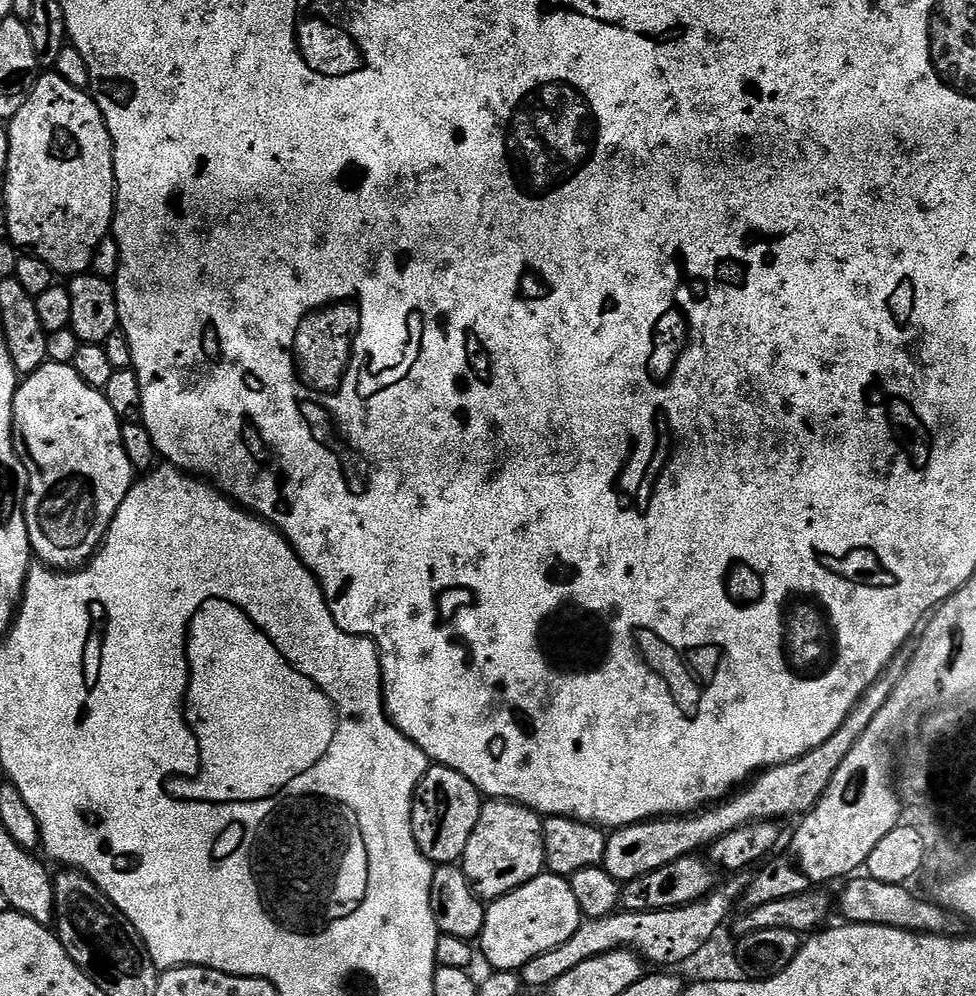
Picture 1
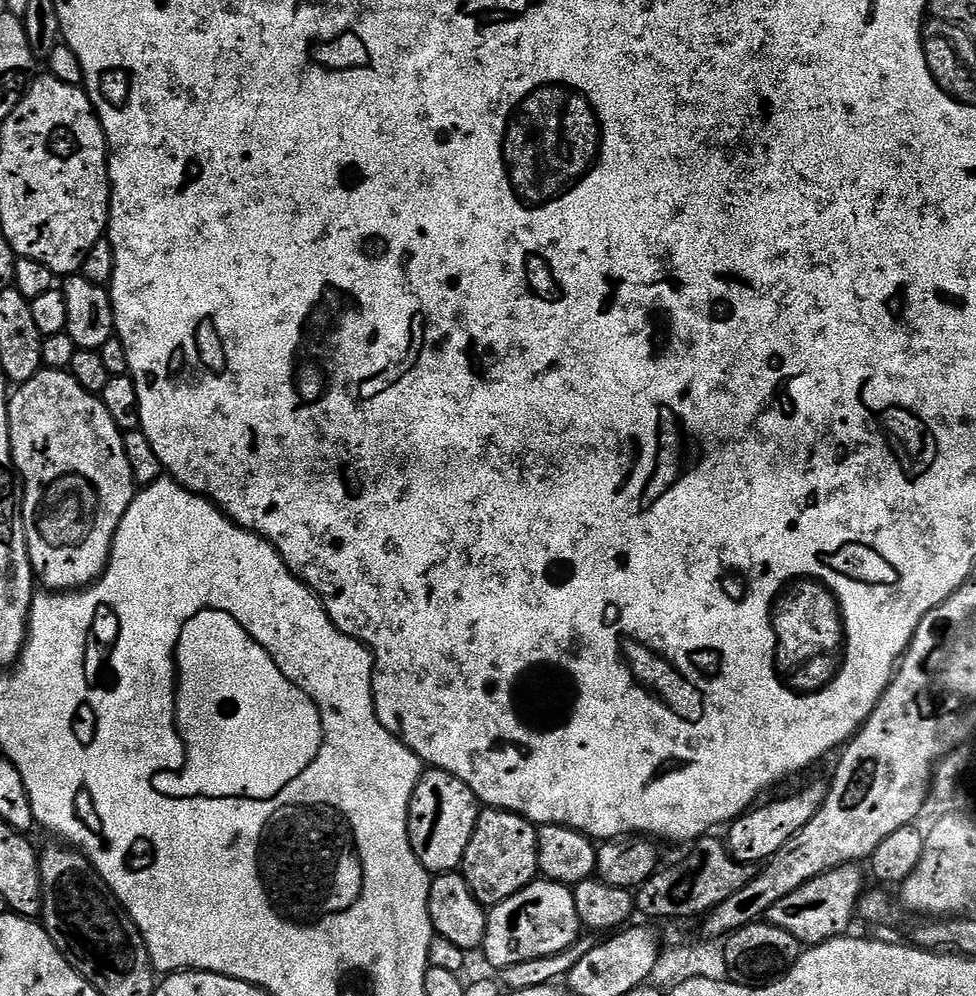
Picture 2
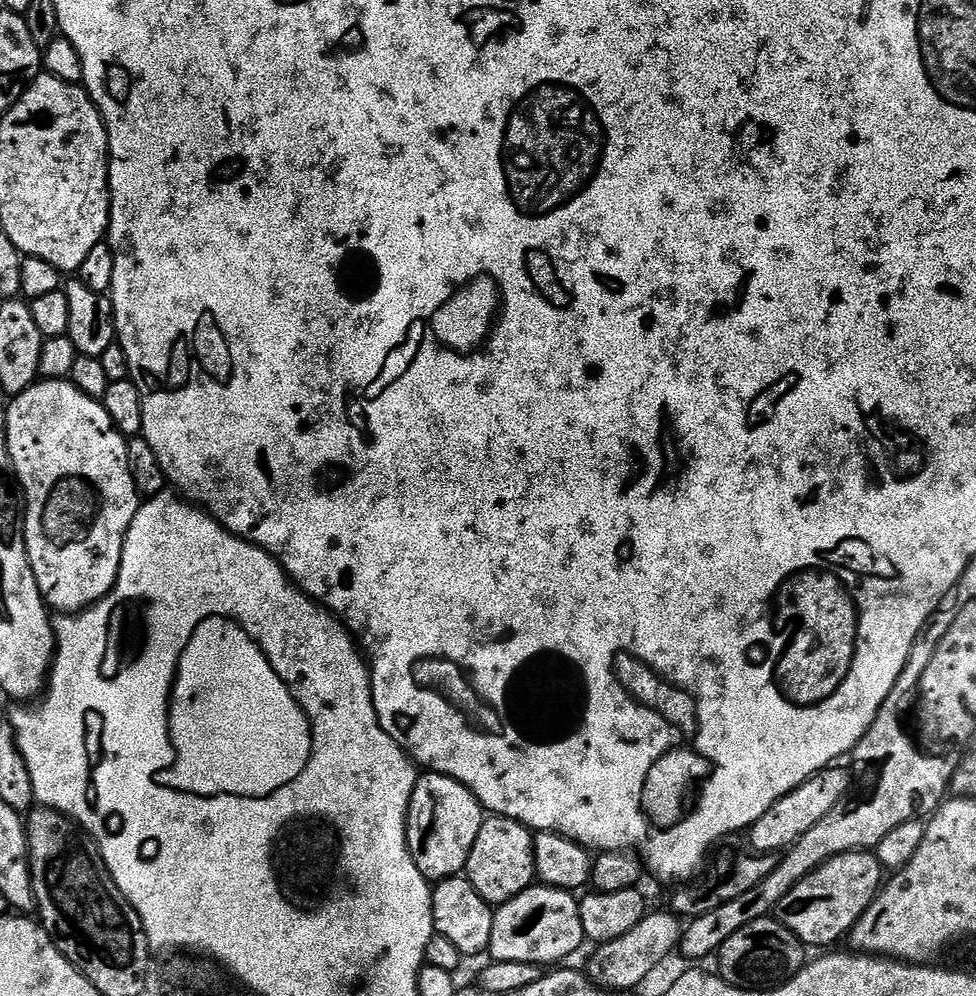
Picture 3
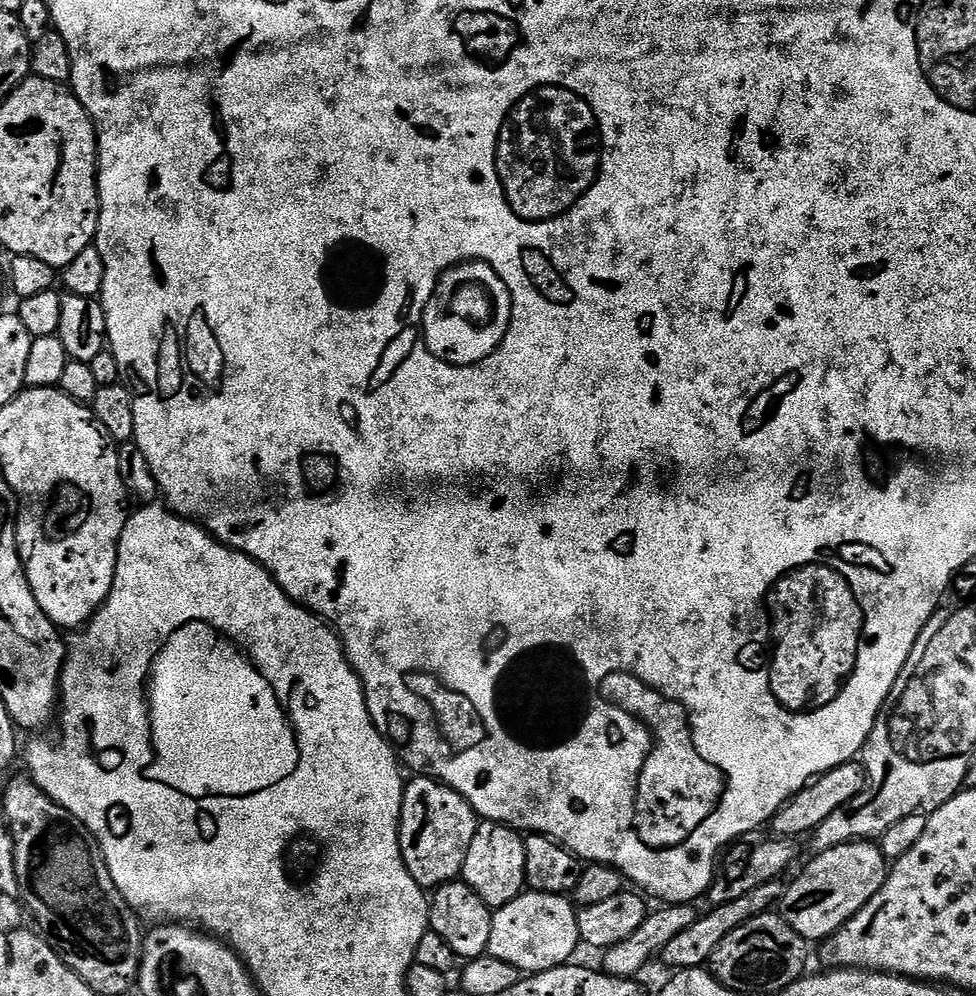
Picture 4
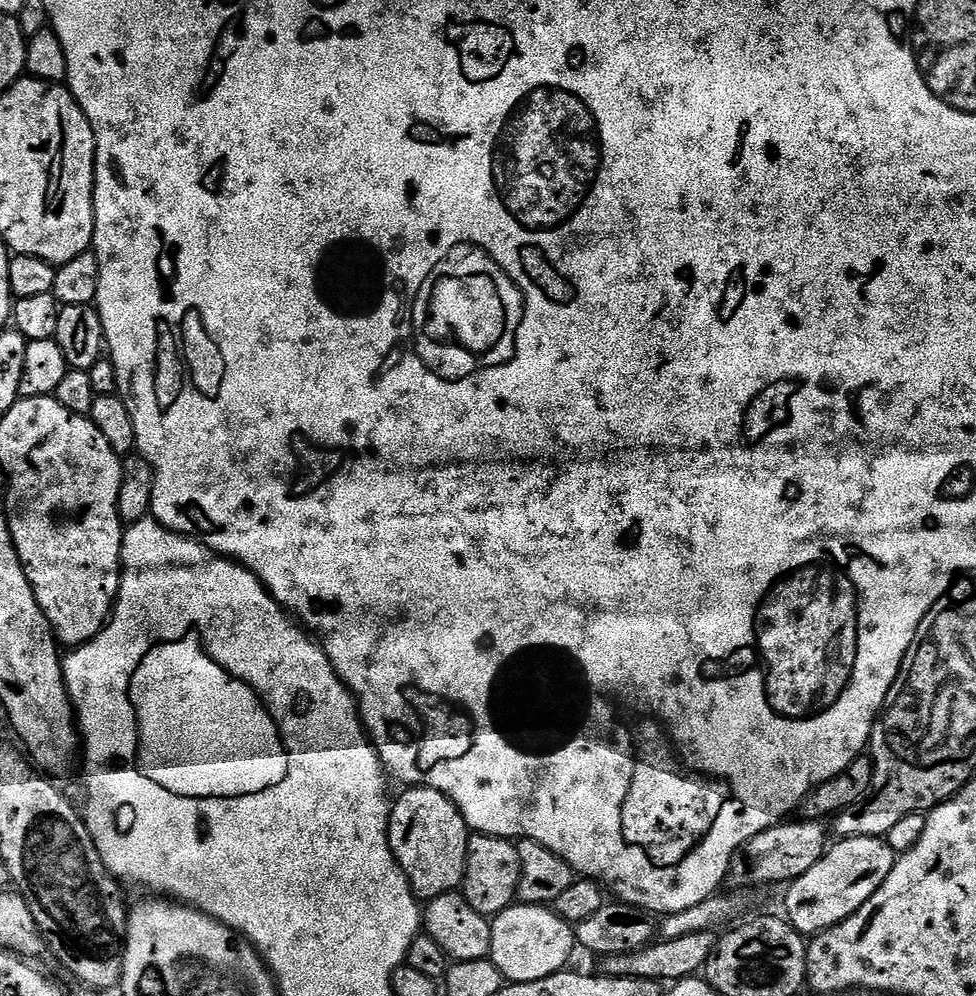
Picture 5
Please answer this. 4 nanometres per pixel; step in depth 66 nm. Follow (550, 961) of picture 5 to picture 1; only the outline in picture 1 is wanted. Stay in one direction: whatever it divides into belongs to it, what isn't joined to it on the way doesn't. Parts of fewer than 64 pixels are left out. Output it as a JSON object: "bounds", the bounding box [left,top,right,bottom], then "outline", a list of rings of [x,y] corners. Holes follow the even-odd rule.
{"bounds":[478,874,582,970],"outline":[[[551,874],[535,876],[521,888],[493,900],[484,913],[484,929],[478,937],[478,948],[496,970],[519,970],[530,958],[546,954],[580,928],[582,917],[578,898],[574,898],[571,883],[565,877]]]}

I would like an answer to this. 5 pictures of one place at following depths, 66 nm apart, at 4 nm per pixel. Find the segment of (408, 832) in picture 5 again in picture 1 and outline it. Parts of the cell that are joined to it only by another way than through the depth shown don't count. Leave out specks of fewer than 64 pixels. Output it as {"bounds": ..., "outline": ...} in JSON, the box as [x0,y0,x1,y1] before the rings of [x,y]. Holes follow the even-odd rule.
{"bounds":[412,764,482,866],"outline":[[[432,764],[420,779],[412,799],[412,829],[418,850],[422,850],[424,857],[434,866],[456,864],[463,857],[470,834],[474,834],[481,807],[482,793],[470,778],[462,778],[458,770]]]}

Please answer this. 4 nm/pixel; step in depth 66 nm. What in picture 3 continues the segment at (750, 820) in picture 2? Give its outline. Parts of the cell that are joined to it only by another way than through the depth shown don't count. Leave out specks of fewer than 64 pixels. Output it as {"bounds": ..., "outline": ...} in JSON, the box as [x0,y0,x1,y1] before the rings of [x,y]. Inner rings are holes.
{"bounds":[746,767,854,854],"outline":[[[840,767],[823,768],[821,772],[815,772],[806,782],[802,782],[802,786],[778,798],[778,802],[774,802],[774,806],[770,806],[770,810],[766,810],[766,814],[762,814],[762,818],[758,818],[758,822],[754,822],[746,830],[748,844],[752,847],[749,849],[756,854],[783,853],[798,843],[813,826],[818,826],[818,822],[822,822],[826,814],[834,811],[838,802],[842,802],[842,798],[854,787],[853,773]]]}

